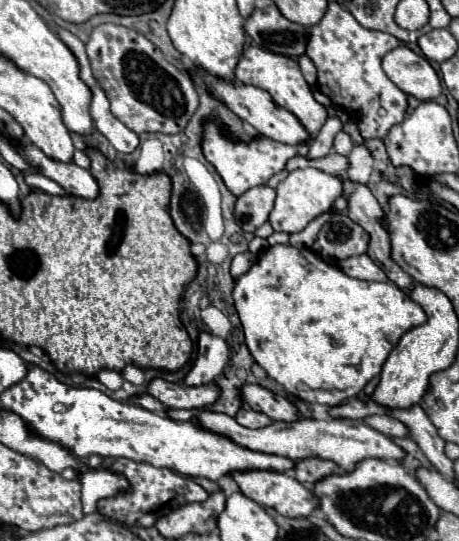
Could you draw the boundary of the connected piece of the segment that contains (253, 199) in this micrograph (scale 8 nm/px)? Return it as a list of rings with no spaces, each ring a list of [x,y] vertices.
[[[259,185],[243,193],[235,205],[235,217],[241,229],[253,233],[257,227],[261,227],[269,219],[269,213],[273,211],[273,201],[275,189],[267,185]]]

